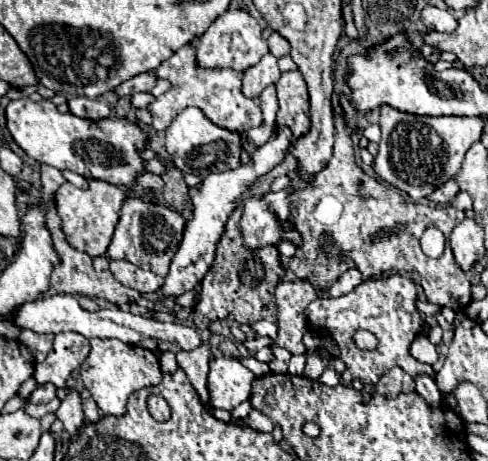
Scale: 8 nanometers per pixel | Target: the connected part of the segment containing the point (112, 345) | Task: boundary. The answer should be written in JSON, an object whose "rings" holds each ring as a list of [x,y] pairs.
{"rings":[[[92,338],[90,346],[90,354],[80,366],[80,378],[104,414],[122,416],[126,412],[126,400],[134,390],[156,386],[162,380],[158,358],[146,348],[124,344],[112,338]]]}

